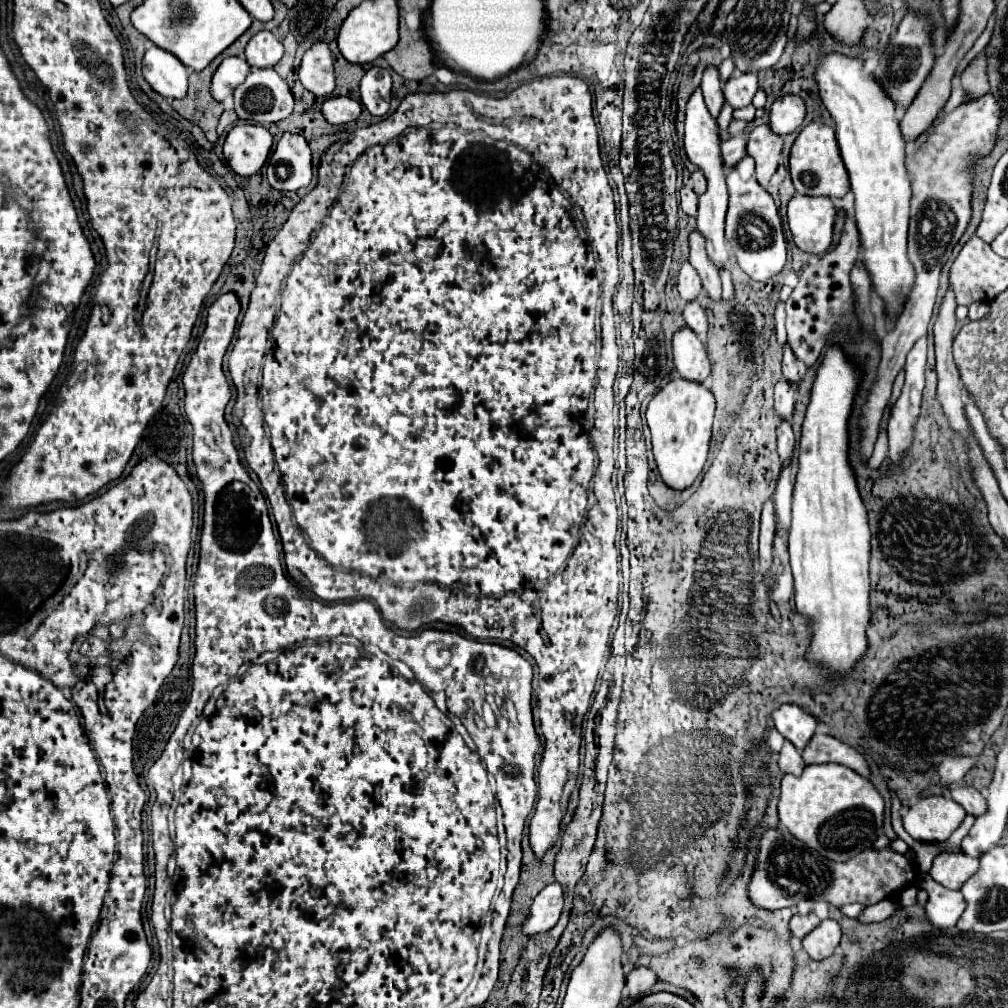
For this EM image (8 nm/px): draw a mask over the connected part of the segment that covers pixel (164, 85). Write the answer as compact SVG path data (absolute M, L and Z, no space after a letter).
M152 44L142 60L142 72L146 82L164 98L184 98L188 88L190 70L176 60L170 52Z

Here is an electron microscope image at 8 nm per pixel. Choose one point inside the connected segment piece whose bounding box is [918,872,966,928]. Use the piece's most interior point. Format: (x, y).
(944, 907)

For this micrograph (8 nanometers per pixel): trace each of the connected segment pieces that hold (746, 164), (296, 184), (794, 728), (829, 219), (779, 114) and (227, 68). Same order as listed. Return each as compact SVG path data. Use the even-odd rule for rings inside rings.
M744 156L736 164L736 168L732 168L728 172L726 184L728 184L728 192L730 192L728 214L726 214L726 238L732 244L732 250L734 250L734 256L740 264L740 268L752 280L768 280L782 270L782 266L786 262L786 252L788 252L786 250L788 244L784 240L782 222L780 222L780 216L778 216L778 208L774 204L774 198L754 178L754 160L750 156ZM748 214L764 220L766 226L768 226L768 232L756 228L750 222Z
M284 132L268 162L268 182L276 190L296 192L312 180L312 150L302 134Z
M782 704L772 714L772 722L774 728L798 750L804 750L804 746L808 744L816 730L816 718L812 714L802 712L802 708L796 704Z
M794 196L788 202L788 226L802 252L822 254L832 244L836 208L830 198Z
M782 96L770 108L770 126L776 134L790 134L802 126L806 104L800 96Z
M240 56L224 58L212 76L212 86L210 86L212 96L224 102L234 92L234 88L246 80L248 72L250 72L250 64L244 58Z

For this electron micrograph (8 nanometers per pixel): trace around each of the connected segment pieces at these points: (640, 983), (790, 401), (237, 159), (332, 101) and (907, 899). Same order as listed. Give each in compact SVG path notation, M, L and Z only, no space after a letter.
M634 968L626 978L626 992L632 1000L640 1000L640 996L646 996L654 984L656 974L650 968Z
M780 380L776 384L776 394L774 394L774 408L776 416L780 418L790 418L792 408L794 408L794 386L788 384L788 380Z
M236 124L224 140L224 158L240 176L256 174L272 148L272 134L258 124Z
M330 96L322 104L322 114L330 124L346 124L356 120L362 112L362 106L350 96Z
M912 885L902 890L900 893L900 903L902 906L911 906L916 904L917 901L917 891L916 885Z

